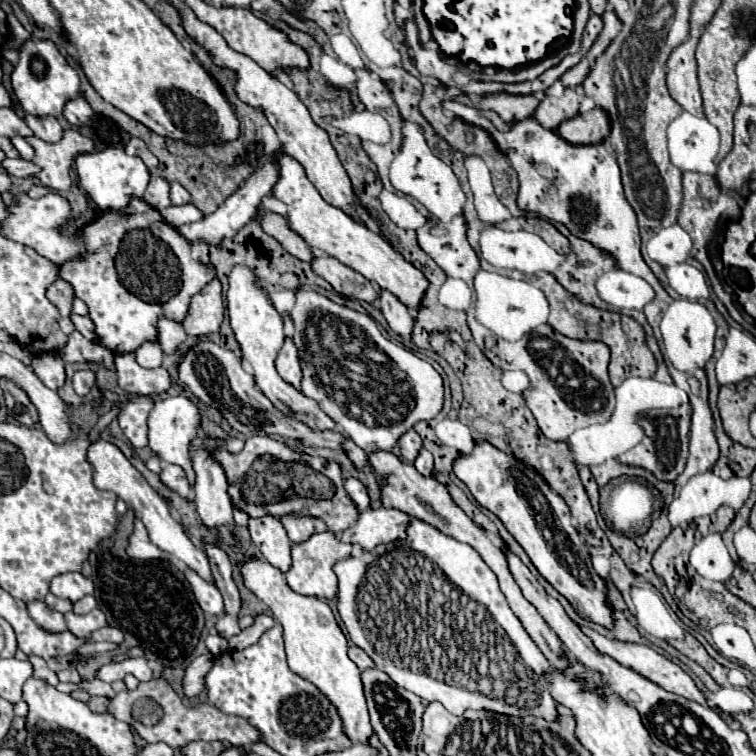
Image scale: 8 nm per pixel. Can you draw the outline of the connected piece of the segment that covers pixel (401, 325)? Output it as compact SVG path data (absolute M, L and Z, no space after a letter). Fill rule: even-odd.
M380 290L378 304L388 326L408 342L414 326L414 318L410 316L410 310L402 302L398 302L398 298L394 298L394 294L390 294L388 290Z

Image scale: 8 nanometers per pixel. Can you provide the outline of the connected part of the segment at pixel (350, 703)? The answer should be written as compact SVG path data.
M250 558L242 566L242 576L246 586L272 610L274 618L282 624L290 670L306 682L314 684L330 700L330 704L336 706L342 720L342 730L352 742L368 742L374 730L362 692L360 670L346 654L348 640L336 624L330 606L320 598L294 594L294 590L286 586L284 574L278 568L270 566L266 560Z

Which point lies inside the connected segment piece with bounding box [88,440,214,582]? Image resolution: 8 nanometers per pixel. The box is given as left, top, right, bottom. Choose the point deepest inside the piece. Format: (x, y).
(112, 471)

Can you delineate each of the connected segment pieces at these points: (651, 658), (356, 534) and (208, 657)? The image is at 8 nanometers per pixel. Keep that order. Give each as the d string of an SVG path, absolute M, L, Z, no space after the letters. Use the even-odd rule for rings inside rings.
M578 626L578 628L592 640L592 644L596 646L596 650L600 650L602 654L614 658L616 662L622 662L624 666L630 666L632 670L638 670L638 674L646 674L646 678L650 678L654 684L662 686L664 690L674 692L674 694L678 694L678 696L684 696L684 698L688 698L688 700L694 700L694 702L698 702L698 704L702 704L702 706L706 706L706 700L704 700L702 692L698 690L698 686L692 682L692 678L690 678L678 664L670 662L668 658L664 658L662 654L658 654L658 652L652 650L650 646L632 644L632 642L620 642L620 640L614 640L614 638L606 638L606 636L598 634L596 630L592 630L592 628L588 628L588 626Z
M378 508L360 512L358 520L340 534L340 542L358 544L362 550L374 550L378 544L406 540L410 516L394 508Z
M208 652L208 654L202 654L198 656L196 660L190 662L190 666L186 668L186 676L184 676L184 692L192 698L196 696L198 692L202 692L206 688L204 684L204 678L206 674L210 672L210 666L212 666L212 660L214 656Z

